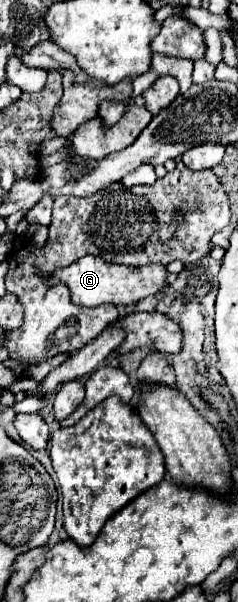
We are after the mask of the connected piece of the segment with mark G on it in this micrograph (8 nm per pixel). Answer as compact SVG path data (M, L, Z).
M81 257L79 261L71 263L65 269L55 269L49 277L49 283L63 283L69 293L71 301L85 307L97 307L103 303L113 305L135 305L137 301L145 299L147 295L153 295L161 291L167 283L167 269L161 265L145 265L145 267L121 267L115 263L107 263L103 257Z

